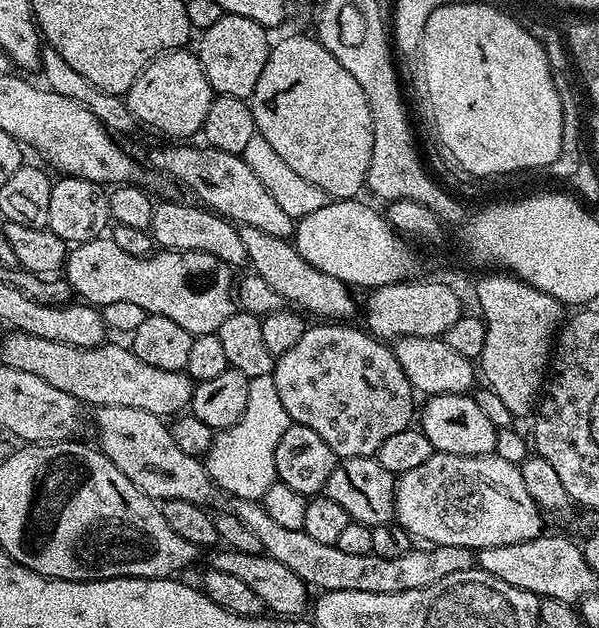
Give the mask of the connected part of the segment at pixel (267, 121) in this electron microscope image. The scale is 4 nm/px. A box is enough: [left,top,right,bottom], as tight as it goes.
[248,33,373,199]

